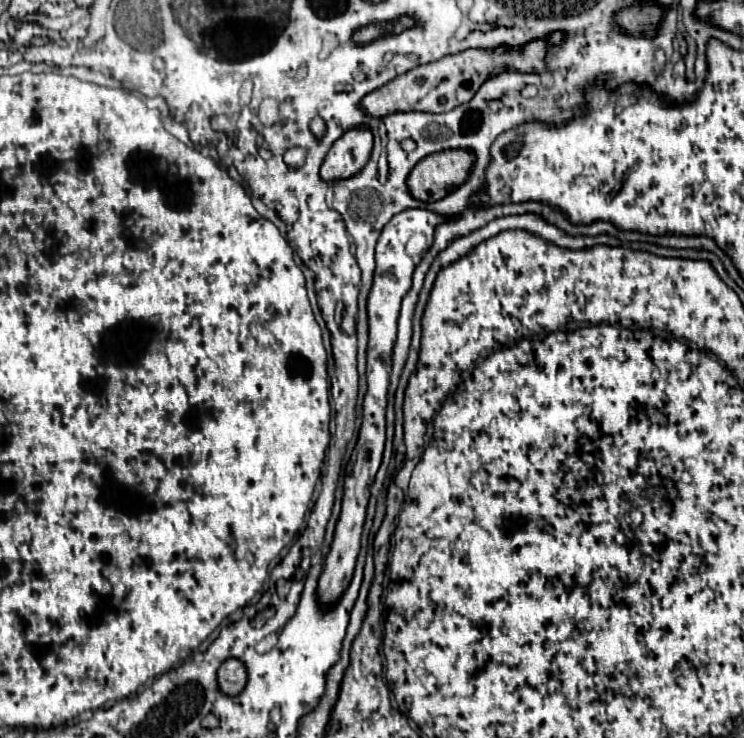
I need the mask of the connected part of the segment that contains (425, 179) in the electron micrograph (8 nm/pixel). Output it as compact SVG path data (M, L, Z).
M443 150L425 156L409 174L409 194L421 202L437 202L447 196L449 184L463 184L475 166L471 150Z

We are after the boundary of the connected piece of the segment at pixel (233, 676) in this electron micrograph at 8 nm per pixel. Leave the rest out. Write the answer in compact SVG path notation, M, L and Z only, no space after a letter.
M227 658L219 672L217 672L217 678L219 678L219 688L229 694L229 696L235 696L239 694L245 684L247 684L247 668L241 660L237 658Z

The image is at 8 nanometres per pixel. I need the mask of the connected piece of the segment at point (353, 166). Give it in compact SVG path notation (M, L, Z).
M365 128L349 130L331 146L321 166L321 180L331 184L337 180L353 178L367 164L371 148L373 148L373 136L369 130Z

